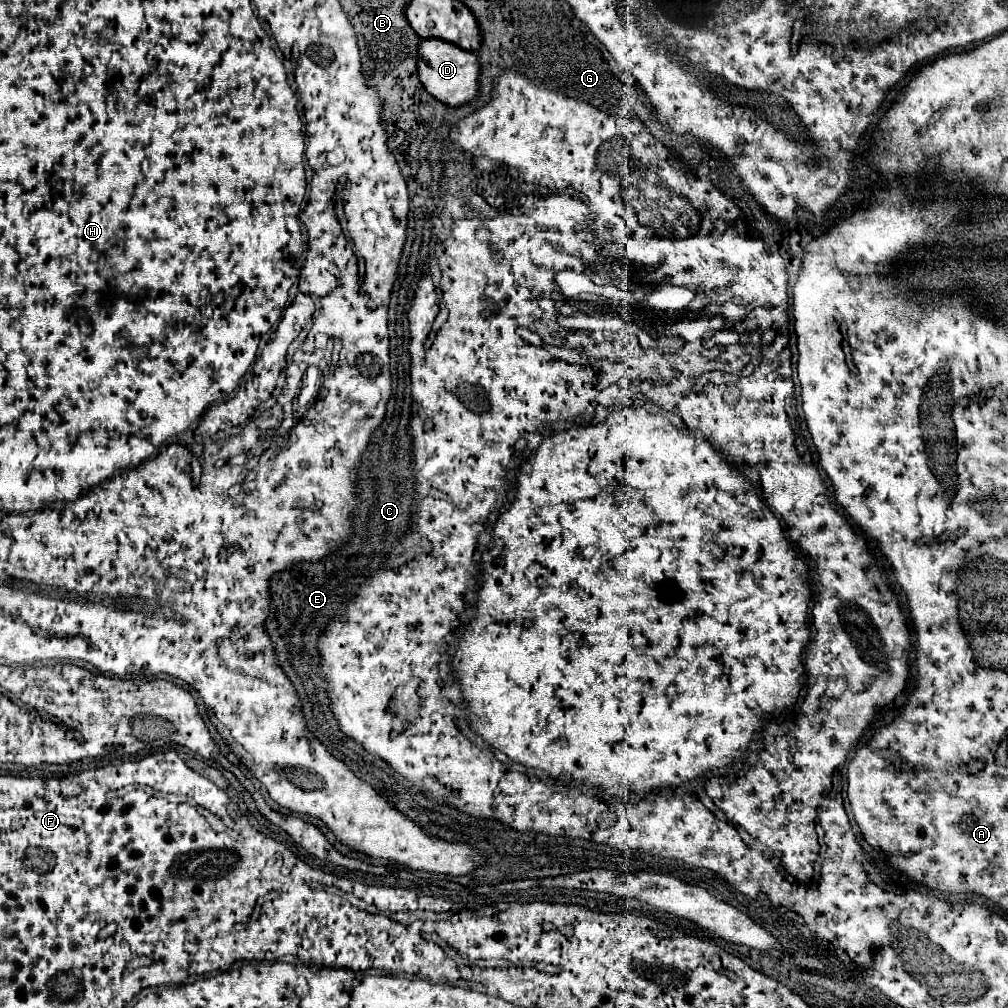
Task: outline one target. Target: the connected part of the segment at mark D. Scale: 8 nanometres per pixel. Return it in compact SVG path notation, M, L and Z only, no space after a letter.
M422 39L418 53L420 53L418 75L422 79L422 85L438 101L442 101L448 107L462 107L478 95L482 71L480 71L476 53L470 53L446 41L434 41L434 39Z

